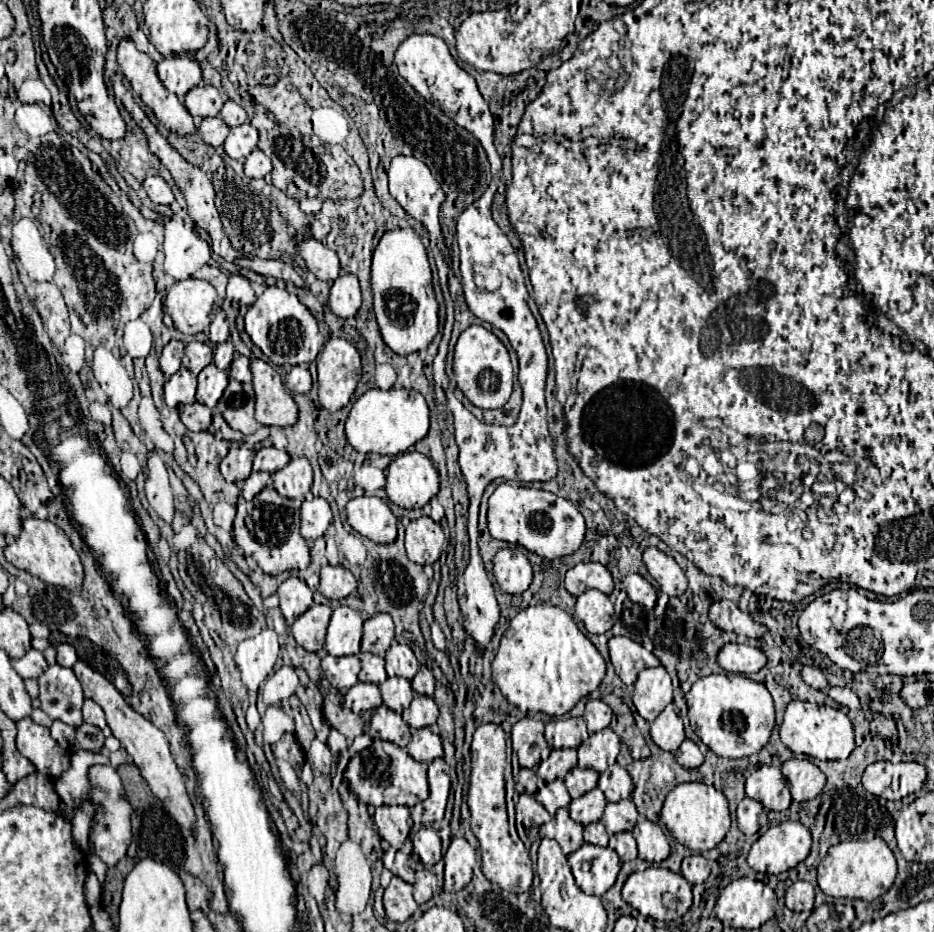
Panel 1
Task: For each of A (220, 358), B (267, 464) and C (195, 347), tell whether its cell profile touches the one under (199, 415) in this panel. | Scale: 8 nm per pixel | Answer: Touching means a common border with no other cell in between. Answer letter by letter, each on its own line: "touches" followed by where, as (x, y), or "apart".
A: apart
B: apart
C: apart

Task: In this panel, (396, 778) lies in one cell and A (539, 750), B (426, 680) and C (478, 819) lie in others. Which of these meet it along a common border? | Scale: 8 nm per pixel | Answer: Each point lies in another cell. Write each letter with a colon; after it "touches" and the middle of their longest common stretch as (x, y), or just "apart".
A: apart
B: apart
C: apart

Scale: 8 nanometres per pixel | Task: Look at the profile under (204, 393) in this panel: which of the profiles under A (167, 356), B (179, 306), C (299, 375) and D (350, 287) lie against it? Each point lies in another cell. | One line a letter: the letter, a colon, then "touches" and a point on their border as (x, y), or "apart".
A: apart
B: apart
C: apart
D: apart

